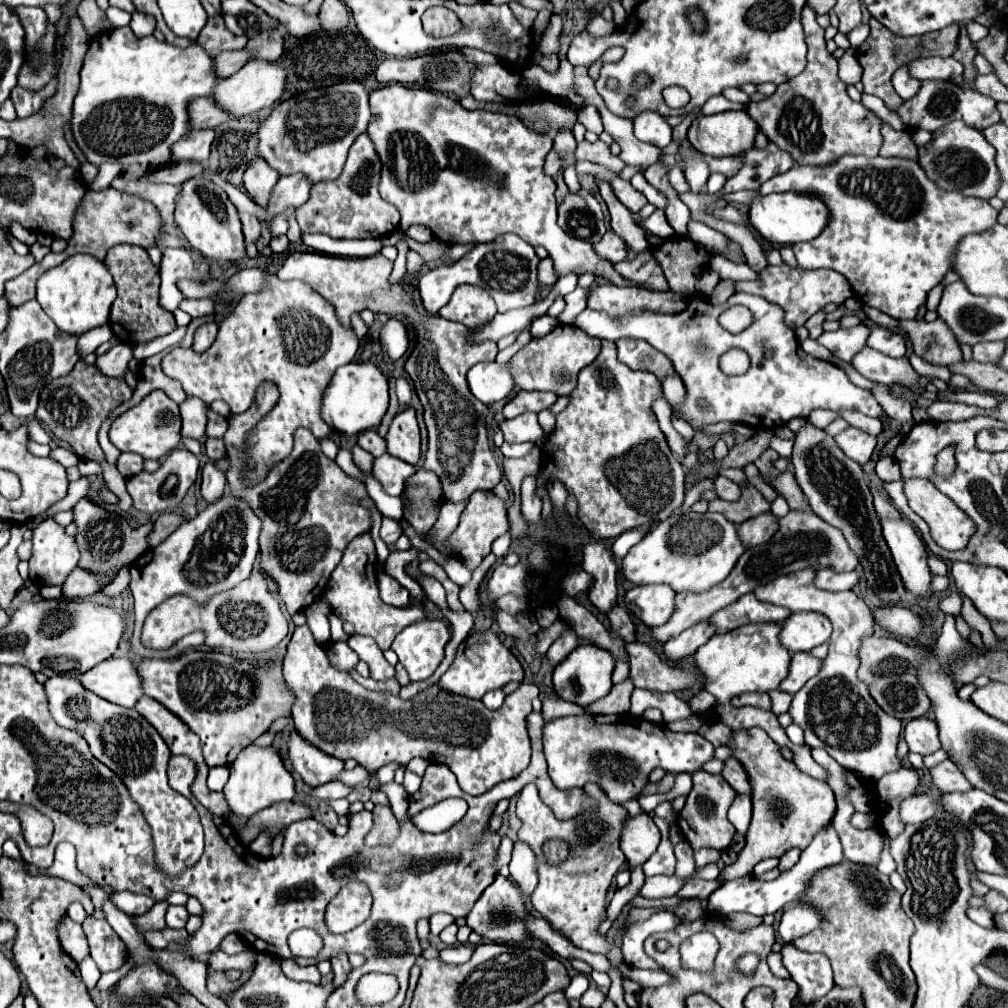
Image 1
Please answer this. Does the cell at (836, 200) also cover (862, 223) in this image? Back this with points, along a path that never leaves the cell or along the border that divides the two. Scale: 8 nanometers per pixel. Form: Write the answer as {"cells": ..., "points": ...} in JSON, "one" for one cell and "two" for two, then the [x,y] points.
{"cells":"one","points":[[851,208]]}

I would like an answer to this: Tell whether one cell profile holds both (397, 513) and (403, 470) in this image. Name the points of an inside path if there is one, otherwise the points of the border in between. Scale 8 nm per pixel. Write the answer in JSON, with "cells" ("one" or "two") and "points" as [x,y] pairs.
{"cells":"two","points":[[370,474],[373,474],[373,477],[377,479],[377,481],[379,481],[381,487],[383,488],[383,491],[385,491],[387,495],[402,496]]}

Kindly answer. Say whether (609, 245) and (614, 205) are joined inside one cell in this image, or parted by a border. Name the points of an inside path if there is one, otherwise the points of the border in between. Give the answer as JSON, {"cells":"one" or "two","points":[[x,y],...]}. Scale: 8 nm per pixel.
{"cells":"two","points":[[611,230],[613,230],[617,235],[619,235],[619,237],[622,237],[625,240],[625,243],[629,248],[627,260]]}

